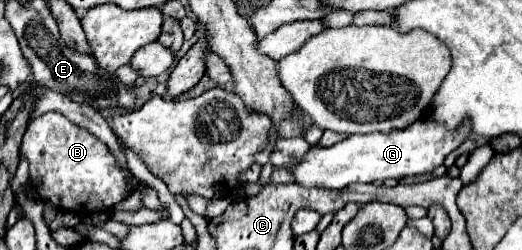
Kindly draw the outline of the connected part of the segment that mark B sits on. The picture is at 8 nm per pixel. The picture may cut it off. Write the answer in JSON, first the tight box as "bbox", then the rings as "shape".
{"bbox":[22,112,130,212],"shape":[[[56,112],[32,120],[22,138],[22,154],[30,162],[28,188],[48,200],[54,208],[66,212],[110,212],[114,204],[128,196],[130,172],[116,162],[116,156],[88,130],[72,124]]]}

